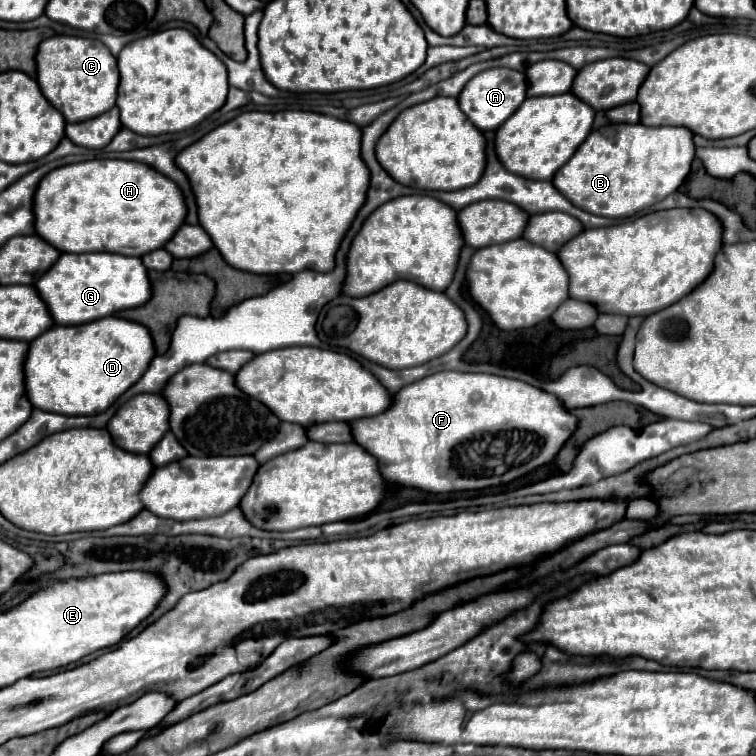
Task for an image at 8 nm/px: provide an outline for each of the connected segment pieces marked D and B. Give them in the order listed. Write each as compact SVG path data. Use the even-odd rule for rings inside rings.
M105 316L77 326L53 326L29 344L25 354L25 392L33 408L67 416L93 416L107 410L117 396L135 384L155 356L145 326Z
M605 124L589 134L573 158L557 170L553 186L577 208L607 218L629 218L675 192L695 156L691 130L683 126L651 128L643 124Z

